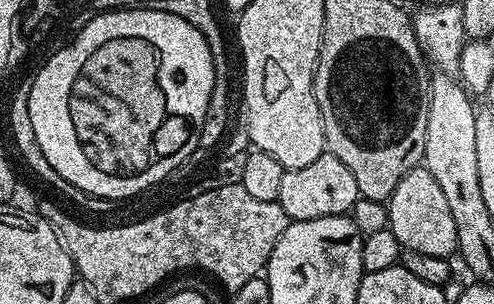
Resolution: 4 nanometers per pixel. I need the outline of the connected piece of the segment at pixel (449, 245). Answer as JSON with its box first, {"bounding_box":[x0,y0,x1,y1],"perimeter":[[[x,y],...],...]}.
{"bounding_box":[388,168,457,260],"perimeter":[[[427,168],[410,171],[394,188],[392,197],[388,199],[388,224],[398,236],[404,250],[413,250],[422,256],[436,256],[445,260],[457,253],[456,225],[454,216],[450,216],[450,208],[446,204],[446,195],[438,188],[438,180],[430,176]]]}

